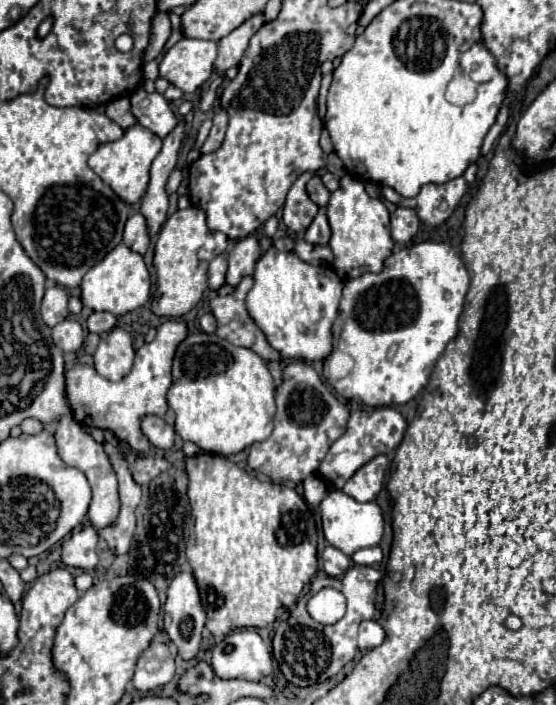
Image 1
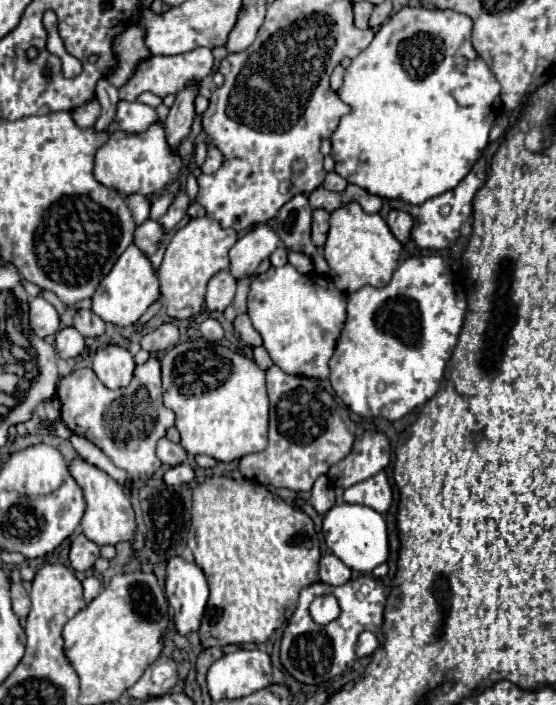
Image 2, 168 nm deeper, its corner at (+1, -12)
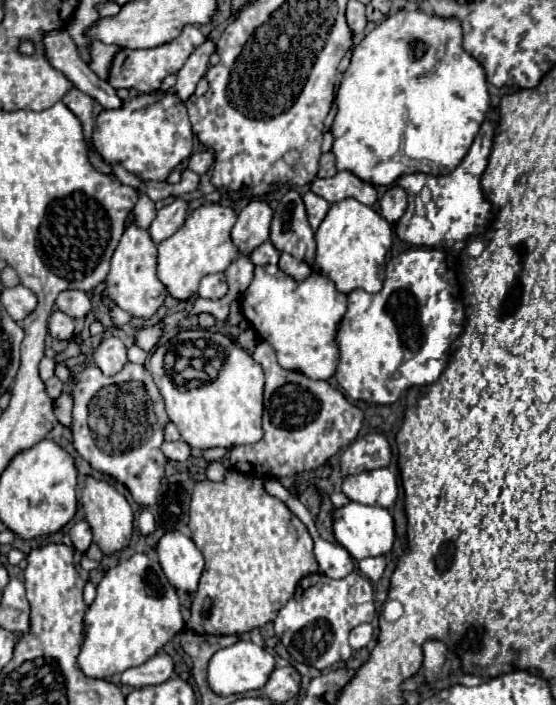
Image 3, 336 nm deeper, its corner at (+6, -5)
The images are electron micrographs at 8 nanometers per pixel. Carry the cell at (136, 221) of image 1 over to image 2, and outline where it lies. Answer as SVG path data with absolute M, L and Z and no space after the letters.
M147 220L147 222L143 222L141 226L137 226L137 230L135 230L135 244L147 254L147 256L153 256L155 252L157 252L157 248L159 248L159 244L165 240L165 230L163 230L163 226L159 224L159 222L155 222L155 220Z

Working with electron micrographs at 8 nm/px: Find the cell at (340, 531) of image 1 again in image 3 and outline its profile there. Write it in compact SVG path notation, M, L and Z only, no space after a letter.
M350 501L344 507L334 509L334 521L332 521L332 533L336 541L356 559L362 561L366 557L378 557L386 555L392 549L394 543L394 519L388 509L384 507L372 507L364 503Z

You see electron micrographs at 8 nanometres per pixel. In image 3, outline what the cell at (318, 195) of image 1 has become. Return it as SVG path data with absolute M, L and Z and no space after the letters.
M340 171L336 173L336 177L330 177L330 179L314 179L310 185L310 191L326 199L328 203L338 203L342 199L354 197L364 205L374 205L378 199L374 185L358 179L348 171Z

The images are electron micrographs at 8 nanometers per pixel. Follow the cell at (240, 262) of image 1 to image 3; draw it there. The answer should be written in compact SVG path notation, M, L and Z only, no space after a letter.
M254 199L238 215L236 225L232 227L232 243L242 255L250 255L256 247L270 239L270 221L272 209L268 203Z

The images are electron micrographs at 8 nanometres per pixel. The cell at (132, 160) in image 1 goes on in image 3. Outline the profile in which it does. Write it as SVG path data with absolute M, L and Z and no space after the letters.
M168 91L164 103L158 101L144 109L124 105L116 111L102 111L94 123L92 143L110 165L122 165L142 181L166 181L170 171L192 153L192 127L184 103Z

